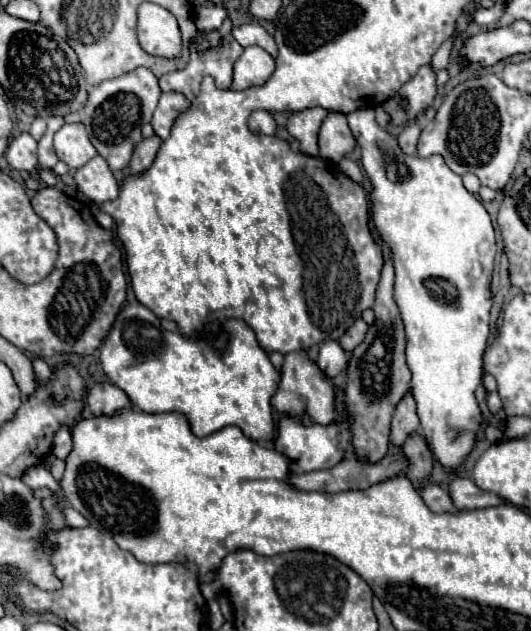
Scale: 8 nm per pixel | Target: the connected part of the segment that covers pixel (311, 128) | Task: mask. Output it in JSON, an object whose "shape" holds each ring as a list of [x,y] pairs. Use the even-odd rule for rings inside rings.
{"shape":[[[323,108],[301,110],[301,112],[295,112],[289,116],[287,130],[293,138],[299,140],[303,154],[309,154],[309,156],[319,154],[317,132],[319,132],[319,126],[325,120],[325,116],[327,116],[327,110],[323,110]]]}

